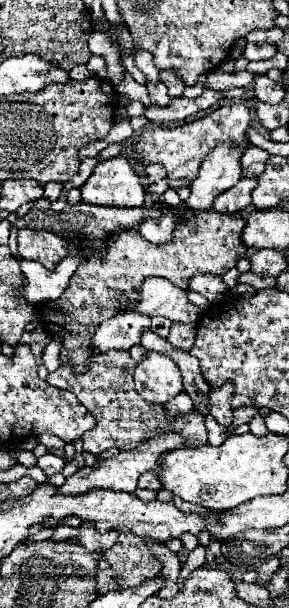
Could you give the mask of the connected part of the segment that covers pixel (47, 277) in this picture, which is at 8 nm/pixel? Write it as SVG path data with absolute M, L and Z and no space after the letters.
M84 249L71 250L68 255L60 261L56 271L46 271L40 263L21 260L20 271L24 273L26 285L22 287L22 295L28 299L28 303L40 303L40 301L52 301L58 299L64 289L68 287L68 281L80 261L85 257Z

